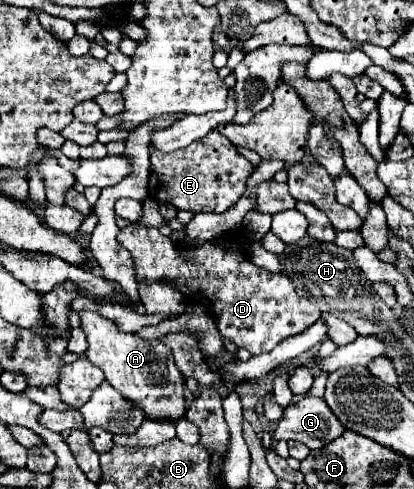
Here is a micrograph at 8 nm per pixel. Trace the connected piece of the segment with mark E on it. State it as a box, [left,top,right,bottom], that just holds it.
[149,131,253,213]

